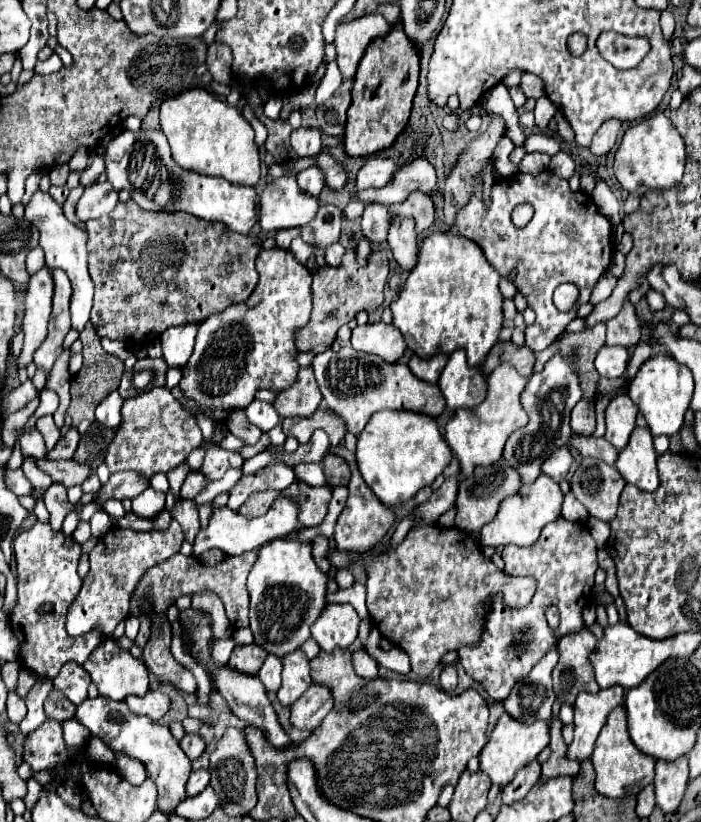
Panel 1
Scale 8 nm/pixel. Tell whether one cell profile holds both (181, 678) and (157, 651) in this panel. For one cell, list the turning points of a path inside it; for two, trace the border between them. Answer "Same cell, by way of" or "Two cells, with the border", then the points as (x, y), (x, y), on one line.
Same cell, by way of (154, 666)

